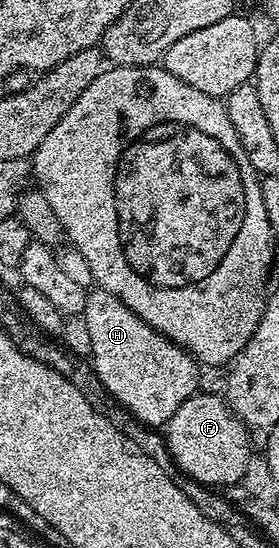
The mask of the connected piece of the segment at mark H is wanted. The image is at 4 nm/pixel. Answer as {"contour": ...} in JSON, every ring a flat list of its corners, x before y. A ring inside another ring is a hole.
{"contour":[[88,291,81,313,93,341,89,360,108,394,135,419,148,426,163,426,189,397,199,392,200,365,190,352,146,324,113,294]]}

